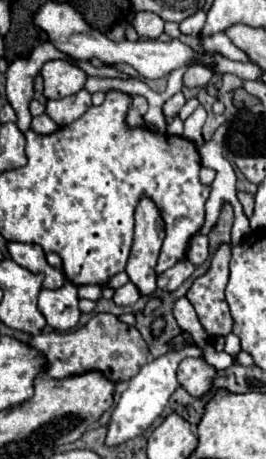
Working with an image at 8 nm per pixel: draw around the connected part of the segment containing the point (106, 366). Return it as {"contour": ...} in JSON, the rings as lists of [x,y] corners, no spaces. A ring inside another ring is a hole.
{"contour":[[[94,314],[88,324],[74,332],[50,332],[32,336],[30,346],[40,350],[50,368],[46,376],[50,378],[68,378],[76,374],[86,374],[92,370],[102,372],[112,382],[126,382],[148,362],[148,344],[134,326],[128,326],[118,320],[114,314]]]}

